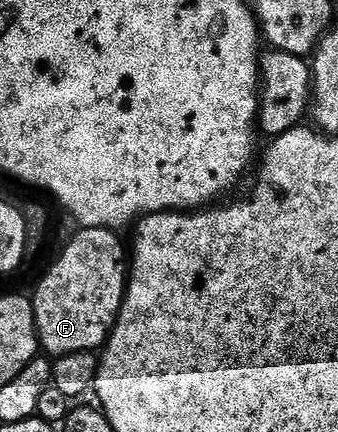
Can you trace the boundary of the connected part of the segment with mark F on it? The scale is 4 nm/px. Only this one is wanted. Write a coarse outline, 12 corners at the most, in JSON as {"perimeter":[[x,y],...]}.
{"perimeter":[[82,228],[31,297],[53,357],[100,350],[127,249]]}

